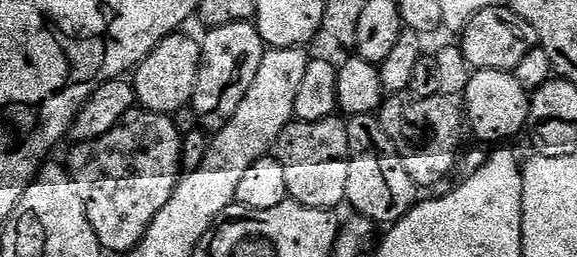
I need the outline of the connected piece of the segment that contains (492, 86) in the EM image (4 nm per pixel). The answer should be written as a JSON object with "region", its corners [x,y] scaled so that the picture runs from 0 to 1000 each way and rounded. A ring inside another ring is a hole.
{"region":[[[827,272],[816,292],[804,362],[804,467],[821,510],[828,545],[847,568],[863,568],[884,553],[889,529],[913,510],[919,479],[919,381],[908,335],[901,335],[889,280],[867,272]],[[808,389],[808,405],[806,405]]]}

